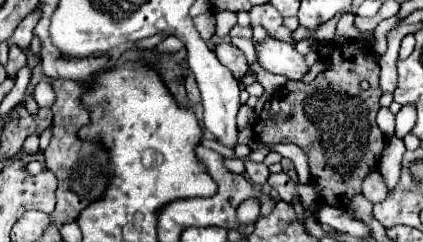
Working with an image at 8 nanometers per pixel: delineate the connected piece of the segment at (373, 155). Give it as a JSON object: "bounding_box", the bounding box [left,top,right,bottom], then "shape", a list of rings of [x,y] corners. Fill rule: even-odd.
{"bounding_box":[254,59,384,219],"shape":[[[346,59],[344,63],[330,63],[330,69],[320,73],[312,83],[302,83],[302,81],[286,81],[286,85],[272,95],[272,119],[262,123],[258,121],[254,125],[254,133],[262,143],[274,145],[274,143],[294,143],[304,149],[308,157],[308,167],[310,167],[310,177],[314,187],[318,187],[318,199],[312,207],[308,207],[308,213],[318,219],[318,205],[330,205],[330,207],[340,207],[348,209],[350,199],[358,193],[362,193],[362,181],[366,179],[368,173],[372,173],[378,163],[380,155],[384,149],[384,133],[376,129],[376,113],[380,109],[380,95],[382,89],[378,85],[380,77],[380,67],[366,59],[364,63],[356,59]],[[368,79],[370,89],[364,91],[360,87],[360,81]]]}

